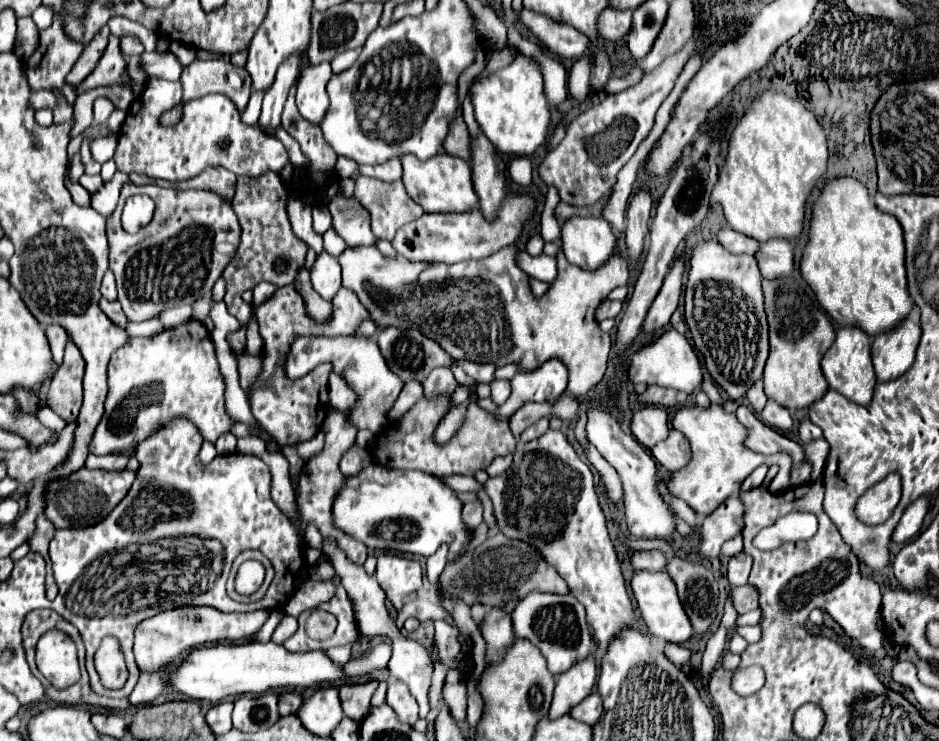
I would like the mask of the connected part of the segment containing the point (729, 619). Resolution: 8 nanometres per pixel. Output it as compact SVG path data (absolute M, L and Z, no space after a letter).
M731 596L727 598L725 602L725 614L723 614L723 626L725 628L733 628L735 626L735 620L737 620L737 610L733 610L733 602L731 602Z

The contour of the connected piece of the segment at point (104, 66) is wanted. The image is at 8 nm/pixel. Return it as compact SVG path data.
M117 36L109 38L109 48L105 50L105 56L99 60L99 64L91 72L91 76L81 82L79 92L87 90L87 88L95 88L95 86L109 86L109 84L121 84L121 86L131 88L127 62L125 62L125 58L121 54Z

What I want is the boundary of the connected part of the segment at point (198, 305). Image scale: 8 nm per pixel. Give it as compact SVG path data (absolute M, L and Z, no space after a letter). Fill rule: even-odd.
M205 296L205 298L201 298L201 300L197 300L197 302L193 302L193 318L197 318L197 320L205 320L207 316L209 316L209 312L211 312L211 308L215 306L217 302L213 300L213 296Z

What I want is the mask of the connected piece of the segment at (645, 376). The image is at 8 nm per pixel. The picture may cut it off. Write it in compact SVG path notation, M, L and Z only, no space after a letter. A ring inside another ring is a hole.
M675 328L663 332L651 344L647 344L647 346L631 352L627 356L627 370L629 370L629 380L631 382L643 382L647 386L657 384L661 388L683 390L687 394L699 390L701 388L701 380L703 380L701 362L699 362L695 350L691 348L689 340L683 334L679 334Z

